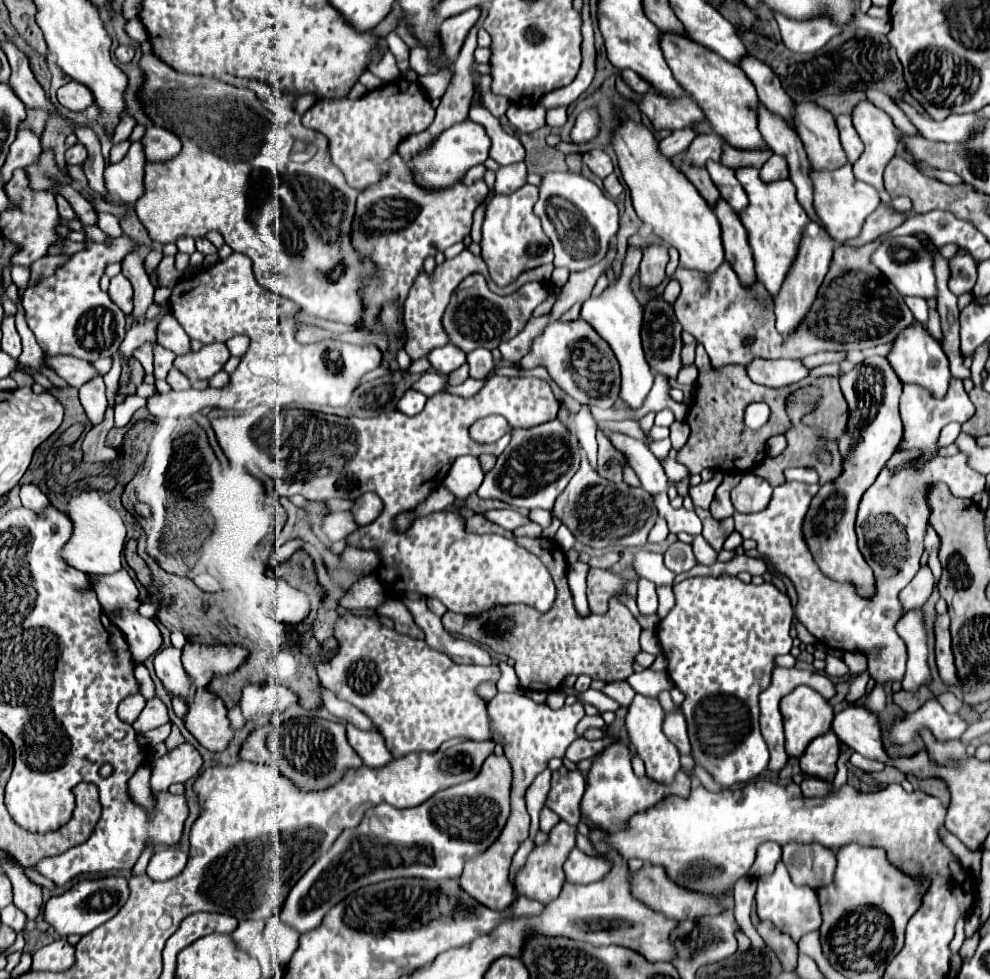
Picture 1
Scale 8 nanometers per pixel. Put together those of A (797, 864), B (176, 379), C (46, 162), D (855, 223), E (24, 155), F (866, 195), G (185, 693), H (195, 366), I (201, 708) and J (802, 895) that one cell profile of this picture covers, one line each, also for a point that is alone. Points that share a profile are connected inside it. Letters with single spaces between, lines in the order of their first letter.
A
B
C
D F
E
G
H
I
J

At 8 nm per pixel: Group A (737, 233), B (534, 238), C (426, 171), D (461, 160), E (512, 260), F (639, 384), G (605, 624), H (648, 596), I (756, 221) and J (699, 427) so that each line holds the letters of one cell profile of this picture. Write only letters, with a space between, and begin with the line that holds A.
A
B E
C D
F
G
H
I
J

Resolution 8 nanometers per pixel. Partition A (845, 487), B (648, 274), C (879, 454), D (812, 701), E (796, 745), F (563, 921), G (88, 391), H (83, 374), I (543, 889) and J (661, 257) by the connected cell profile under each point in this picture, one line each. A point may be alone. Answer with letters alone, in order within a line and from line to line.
A C
B J
D E
F
G
H
I

